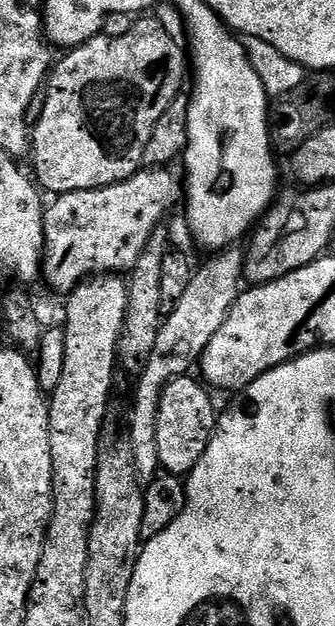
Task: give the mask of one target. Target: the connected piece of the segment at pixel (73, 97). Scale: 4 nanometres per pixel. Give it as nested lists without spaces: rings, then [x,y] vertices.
[[[157,17],[139,18],[124,37],[97,35],[63,55],[66,56],[59,63],[57,60],[48,76],[41,100],[42,112],[38,124],[35,122],[32,127],[32,175],[37,186],[43,192],[51,191],[54,197],[69,191],[107,187],[136,174],[143,166],[144,149],[148,137],[152,137],[152,129],[156,129],[156,121],[160,121],[174,98],[183,94],[182,82],[188,79],[187,52],[183,44],[172,41]]]

